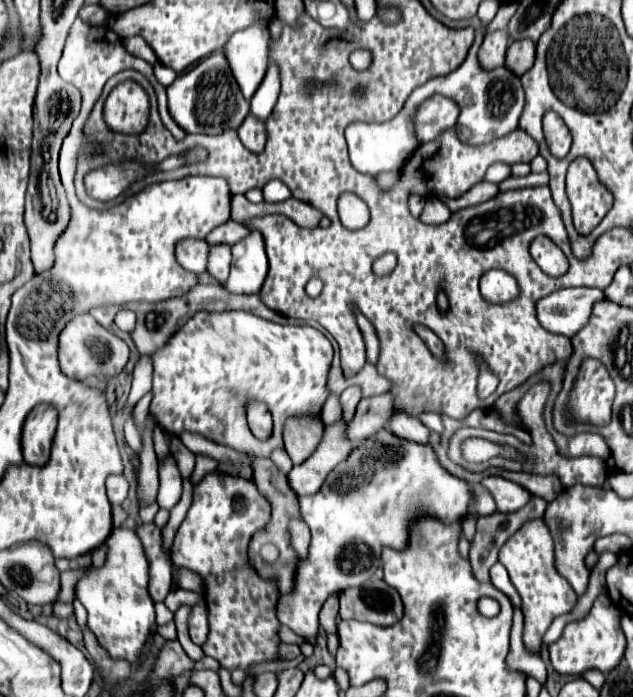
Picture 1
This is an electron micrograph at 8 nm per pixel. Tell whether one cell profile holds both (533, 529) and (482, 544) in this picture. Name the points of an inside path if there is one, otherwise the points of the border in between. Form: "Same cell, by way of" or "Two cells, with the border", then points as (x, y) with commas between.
Two cells, with the border (498, 561), (500, 548), (502, 548), (510, 536), (513, 536), (522, 527), (524, 522), (543, 517)

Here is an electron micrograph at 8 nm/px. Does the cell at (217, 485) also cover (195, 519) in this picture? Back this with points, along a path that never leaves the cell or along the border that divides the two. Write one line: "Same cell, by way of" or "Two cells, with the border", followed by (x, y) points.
Same cell, by way of (212, 510)

